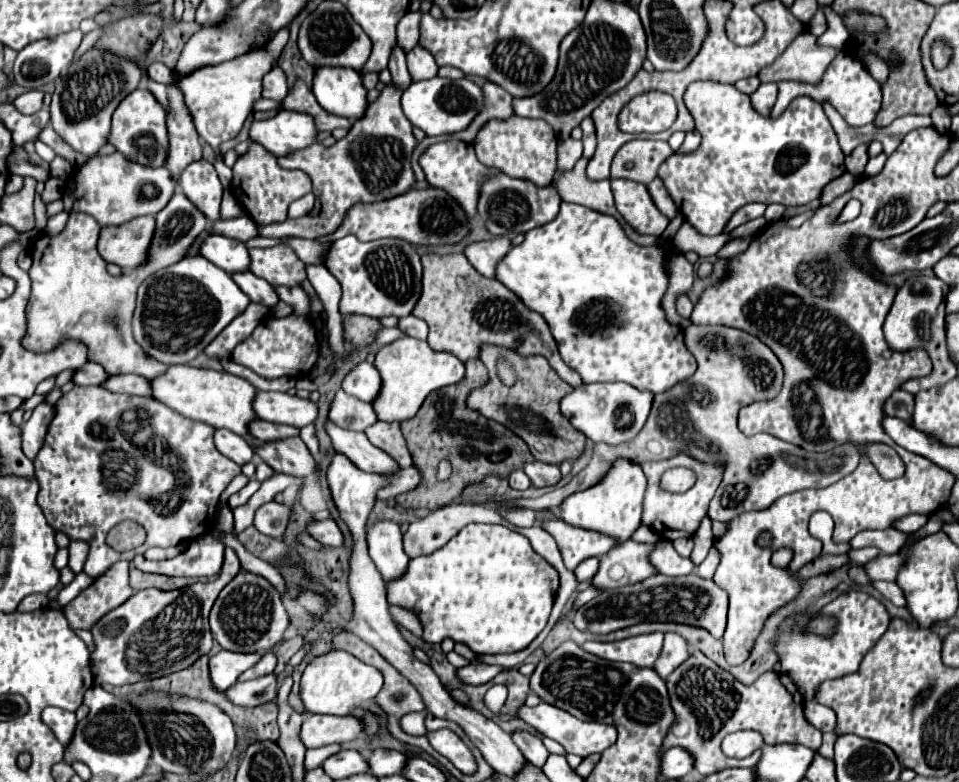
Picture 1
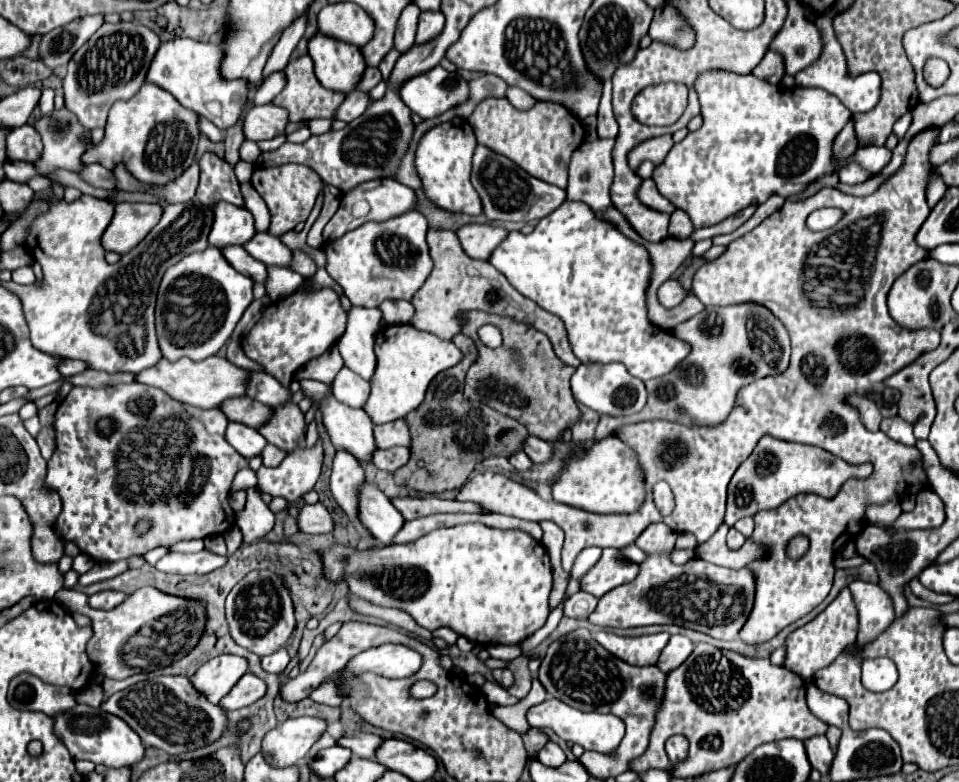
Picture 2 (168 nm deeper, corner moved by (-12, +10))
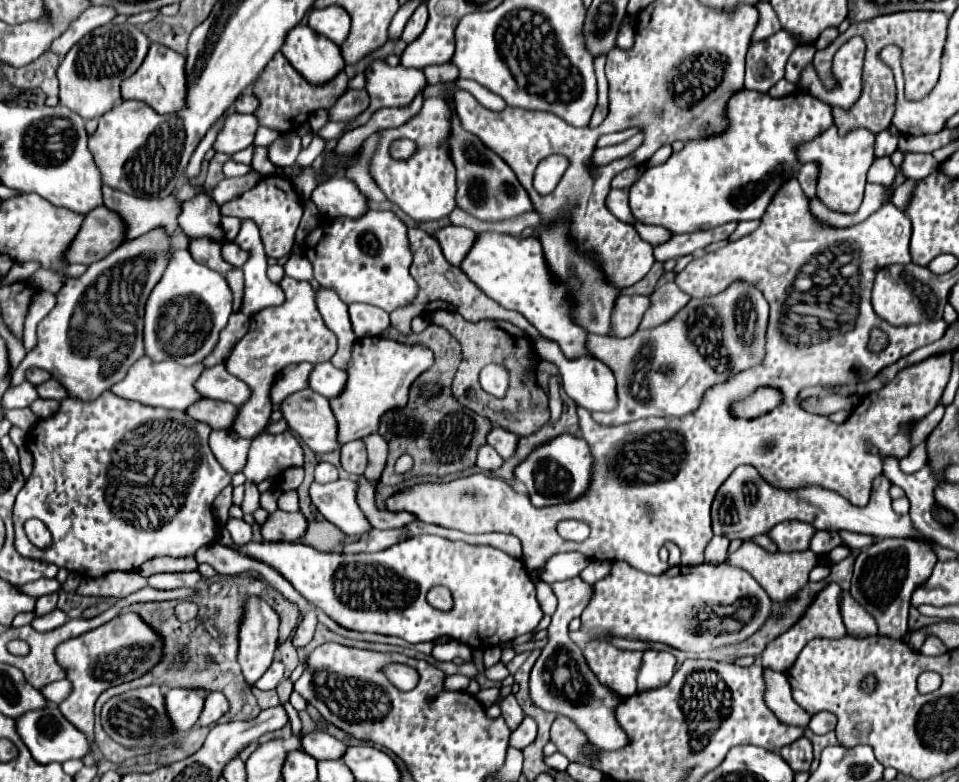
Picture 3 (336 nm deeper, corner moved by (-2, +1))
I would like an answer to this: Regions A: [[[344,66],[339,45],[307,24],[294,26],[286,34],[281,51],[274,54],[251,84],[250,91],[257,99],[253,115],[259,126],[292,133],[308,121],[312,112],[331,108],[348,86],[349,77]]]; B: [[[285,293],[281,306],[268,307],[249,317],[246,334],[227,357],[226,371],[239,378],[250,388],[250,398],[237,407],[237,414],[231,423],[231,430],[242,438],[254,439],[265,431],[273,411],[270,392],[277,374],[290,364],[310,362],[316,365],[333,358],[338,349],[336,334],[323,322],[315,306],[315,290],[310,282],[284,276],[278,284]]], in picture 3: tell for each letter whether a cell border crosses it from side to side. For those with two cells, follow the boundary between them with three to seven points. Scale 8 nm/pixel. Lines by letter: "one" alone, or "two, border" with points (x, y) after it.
A: two, border (281, 51), (282, 56), (299, 73), (316, 84), (328, 81), (336, 73), (343, 71)
B: one

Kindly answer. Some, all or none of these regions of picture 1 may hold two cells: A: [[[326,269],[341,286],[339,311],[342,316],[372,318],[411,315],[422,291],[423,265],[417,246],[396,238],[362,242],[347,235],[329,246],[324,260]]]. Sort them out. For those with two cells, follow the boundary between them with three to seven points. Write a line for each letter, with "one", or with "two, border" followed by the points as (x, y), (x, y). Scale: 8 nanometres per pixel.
A: one

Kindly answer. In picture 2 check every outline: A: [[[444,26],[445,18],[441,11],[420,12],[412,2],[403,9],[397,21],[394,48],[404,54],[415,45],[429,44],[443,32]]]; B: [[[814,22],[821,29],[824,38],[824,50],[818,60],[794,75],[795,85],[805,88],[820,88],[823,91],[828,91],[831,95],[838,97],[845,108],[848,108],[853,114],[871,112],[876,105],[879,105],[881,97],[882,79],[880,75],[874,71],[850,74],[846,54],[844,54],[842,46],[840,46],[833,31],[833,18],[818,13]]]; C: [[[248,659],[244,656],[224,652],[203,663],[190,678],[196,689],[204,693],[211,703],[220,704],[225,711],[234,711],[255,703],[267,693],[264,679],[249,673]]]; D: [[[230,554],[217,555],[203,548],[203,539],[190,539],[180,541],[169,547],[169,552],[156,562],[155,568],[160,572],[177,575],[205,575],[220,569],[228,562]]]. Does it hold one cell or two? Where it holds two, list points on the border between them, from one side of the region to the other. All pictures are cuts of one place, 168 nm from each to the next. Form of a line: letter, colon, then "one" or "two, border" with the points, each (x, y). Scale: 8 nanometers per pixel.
A: two, border (421, 12), (418, 15), (414, 38), (415, 44)
B: one
C: two, border (246, 671), (231, 687), (219, 703)
D: two, border (202, 548), (190, 553), (169, 552)

